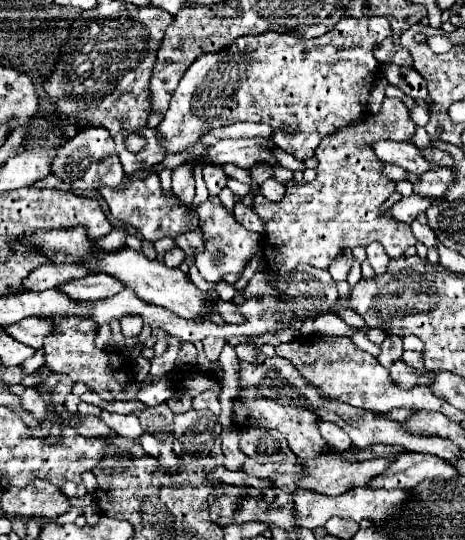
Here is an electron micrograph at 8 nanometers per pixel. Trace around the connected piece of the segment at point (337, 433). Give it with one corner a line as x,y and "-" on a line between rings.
321,421
321,423
319,423
319,431
321,431
321,435
327,439
327,443
329,443
331,447
335,447
337,451
347,451
347,449
351,449
351,439
349,439
347,433
343,433
343,429
339,429
335,423

